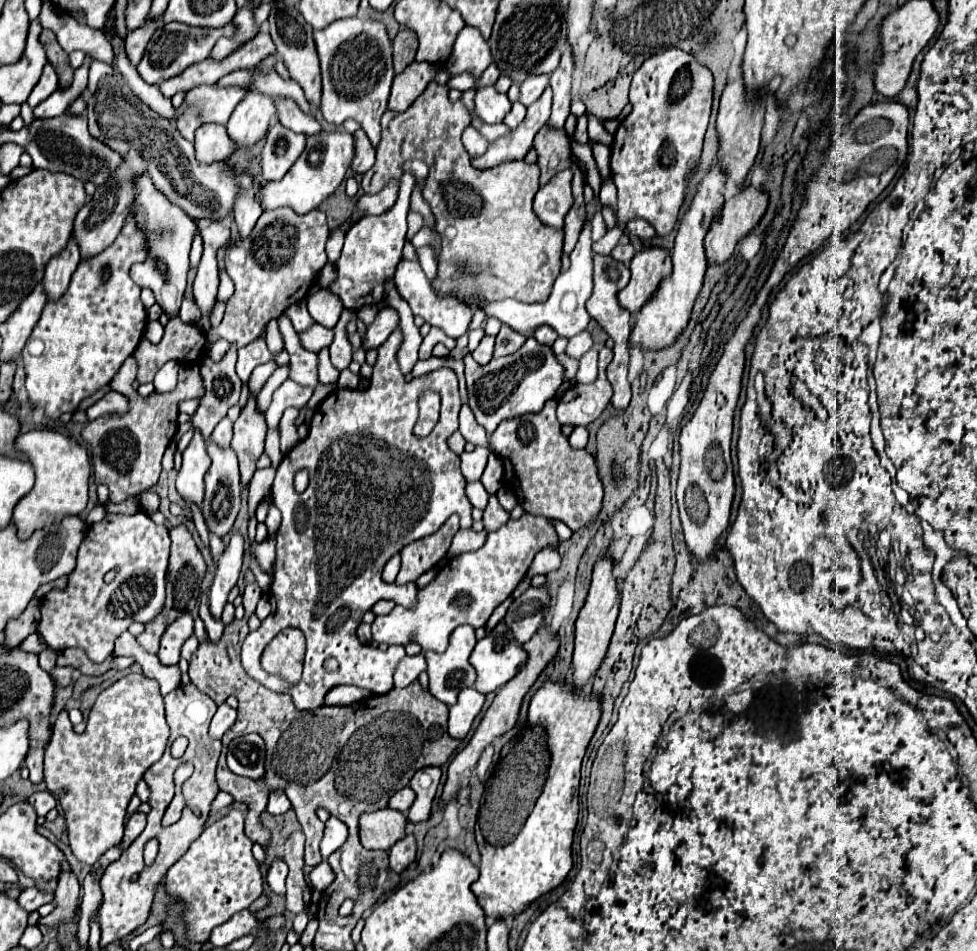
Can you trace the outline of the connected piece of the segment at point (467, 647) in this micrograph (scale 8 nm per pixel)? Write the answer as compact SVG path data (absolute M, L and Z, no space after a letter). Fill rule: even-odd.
M459 626L451 634L451 642L445 652L425 652L429 692L447 706L457 702L459 690L475 684L475 668L469 662L475 642L475 628Z

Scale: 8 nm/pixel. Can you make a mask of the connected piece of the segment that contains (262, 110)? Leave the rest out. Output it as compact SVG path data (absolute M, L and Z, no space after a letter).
M257 90L247 94L243 102L237 104L237 110L227 122L227 134L237 144L237 148L255 146L269 128L269 120L275 114L273 100Z

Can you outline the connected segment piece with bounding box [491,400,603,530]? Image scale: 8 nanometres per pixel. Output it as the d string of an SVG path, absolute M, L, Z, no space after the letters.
M549 400L537 414L503 420L491 434L491 450L503 460L503 484L513 488L525 512L561 520L571 530L587 526L599 516L603 486L597 476L595 460L587 450L573 450L561 434L561 424L555 416L555 400Z

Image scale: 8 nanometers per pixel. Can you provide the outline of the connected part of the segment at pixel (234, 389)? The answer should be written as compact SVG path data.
M235 344L231 346L231 352L227 352L219 362L203 360L199 364L205 384L205 396L201 398L199 408L193 414L193 426L201 430L205 440L209 440L217 422L227 416L227 410L239 402L243 382L235 372L235 364L237 364Z

